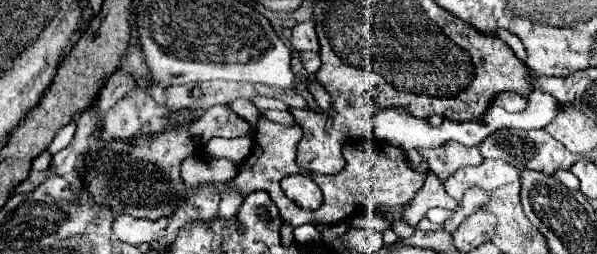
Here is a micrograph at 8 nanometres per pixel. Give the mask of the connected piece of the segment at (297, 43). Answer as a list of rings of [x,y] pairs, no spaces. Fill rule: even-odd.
[[[303,22],[297,24],[293,28],[291,34],[291,48],[297,52],[305,52],[305,50],[319,50],[319,42],[317,42],[317,34],[315,34],[315,26],[313,22]]]

